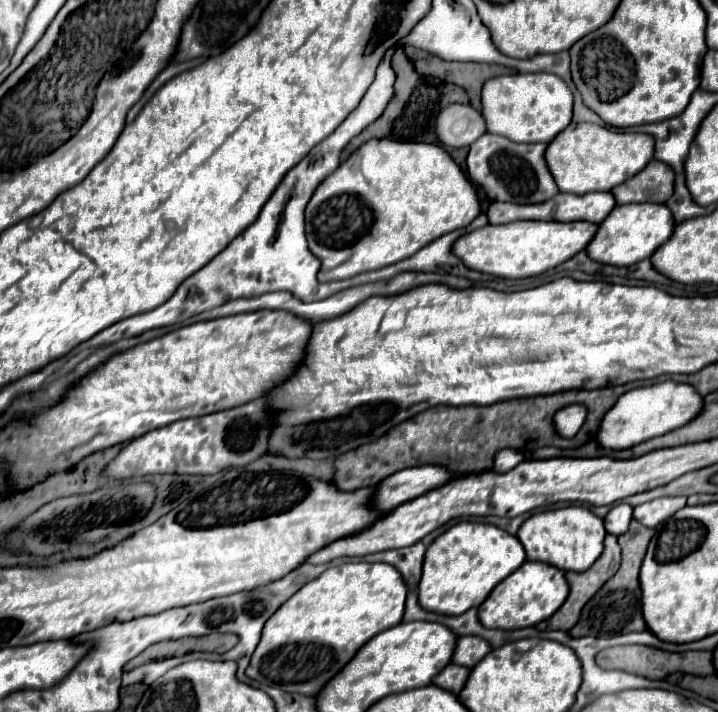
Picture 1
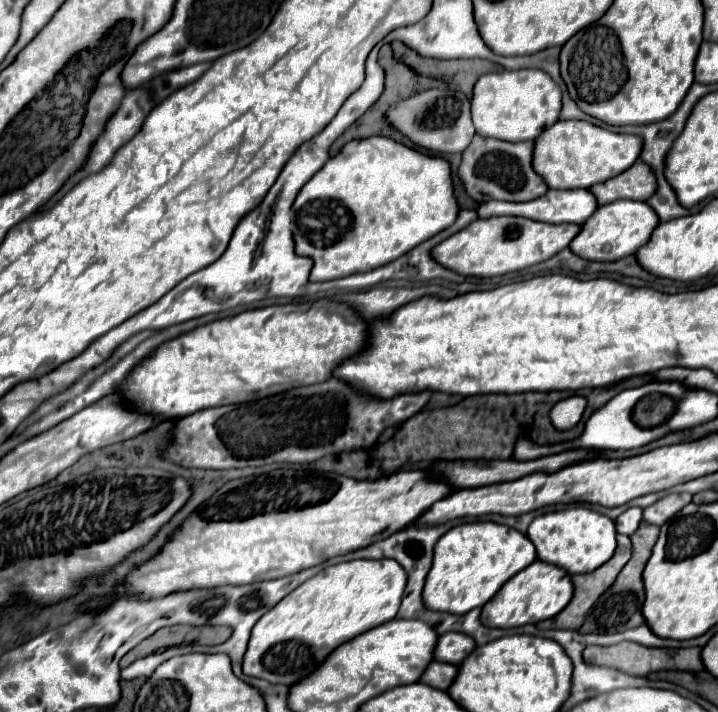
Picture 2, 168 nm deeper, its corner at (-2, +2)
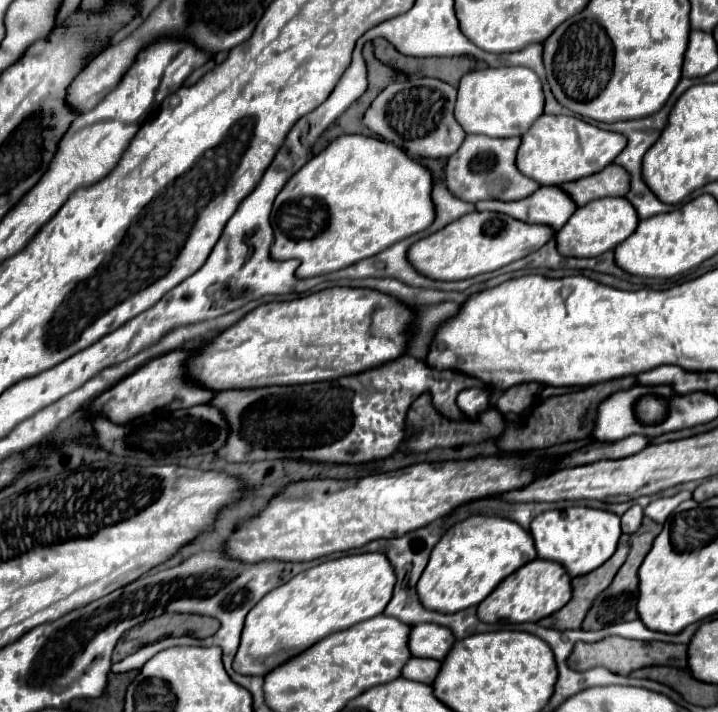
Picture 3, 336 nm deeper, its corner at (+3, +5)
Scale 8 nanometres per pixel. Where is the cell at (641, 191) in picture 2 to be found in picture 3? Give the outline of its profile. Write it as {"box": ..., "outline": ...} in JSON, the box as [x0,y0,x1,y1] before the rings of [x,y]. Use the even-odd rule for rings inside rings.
{"box":[557,165,629,207],"outline":[[[607,165],[601,173],[593,173],[591,177],[583,177],[579,181],[571,181],[571,185],[557,185],[569,197],[577,207],[601,199],[601,197],[623,197],[629,189],[629,177],[627,171],[619,165]]]}

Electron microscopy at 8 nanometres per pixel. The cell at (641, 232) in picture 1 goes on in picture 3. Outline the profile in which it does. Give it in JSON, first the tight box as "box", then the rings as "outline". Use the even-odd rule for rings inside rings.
{"box":[555,197,639,257],"outline":[[[623,197],[595,199],[583,207],[577,207],[569,221],[557,231],[555,235],[557,251],[563,257],[599,257],[601,253],[611,251],[619,243],[623,243],[637,229],[637,223],[639,217],[627,199]]]}

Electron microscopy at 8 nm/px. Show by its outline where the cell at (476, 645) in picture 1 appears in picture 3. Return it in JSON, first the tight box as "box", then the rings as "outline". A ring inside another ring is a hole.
{"box":[409,623,455,661],"outline":[[[419,623],[411,627],[409,649],[413,657],[431,657],[443,661],[453,643],[455,637],[447,627],[439,627],[435,623]]]}

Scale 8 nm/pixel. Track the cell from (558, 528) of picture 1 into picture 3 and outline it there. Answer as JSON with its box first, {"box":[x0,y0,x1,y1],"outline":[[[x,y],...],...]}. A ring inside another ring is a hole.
{"box":[531,505,621,577],"outline":[[[583,505],[553,509],[533,519],[531,535],[535,539],[539,559],[557,561],[567,569],[571,577],[579,577],[601,567],[615,553],[617,541],[621,537],[621,517],[605,509],[593,509]]]}

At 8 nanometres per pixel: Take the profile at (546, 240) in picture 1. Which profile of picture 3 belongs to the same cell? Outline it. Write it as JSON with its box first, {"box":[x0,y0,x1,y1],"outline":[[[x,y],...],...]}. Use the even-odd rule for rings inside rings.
{"box":[407,211,553,281],"outline":[[[473,211],[461,219],[449,223],[441,231],[419,239],[407,251],[407,259],[415,271],[435,281],[461,281],[481,273],[505,267],[539,247],[553,237],[553,231],[545,225],[527,225],[513,217],[493,211]]]}

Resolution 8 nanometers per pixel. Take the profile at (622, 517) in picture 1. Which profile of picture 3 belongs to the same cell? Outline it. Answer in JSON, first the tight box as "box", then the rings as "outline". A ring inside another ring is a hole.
{"box":[621,505,643,533],"outline":[[[633,505],[623,517],[621,517],[621,527],[623,527],[623,533],[635,533],[639,529],[643,521],[643,507],[639,505]]]}

